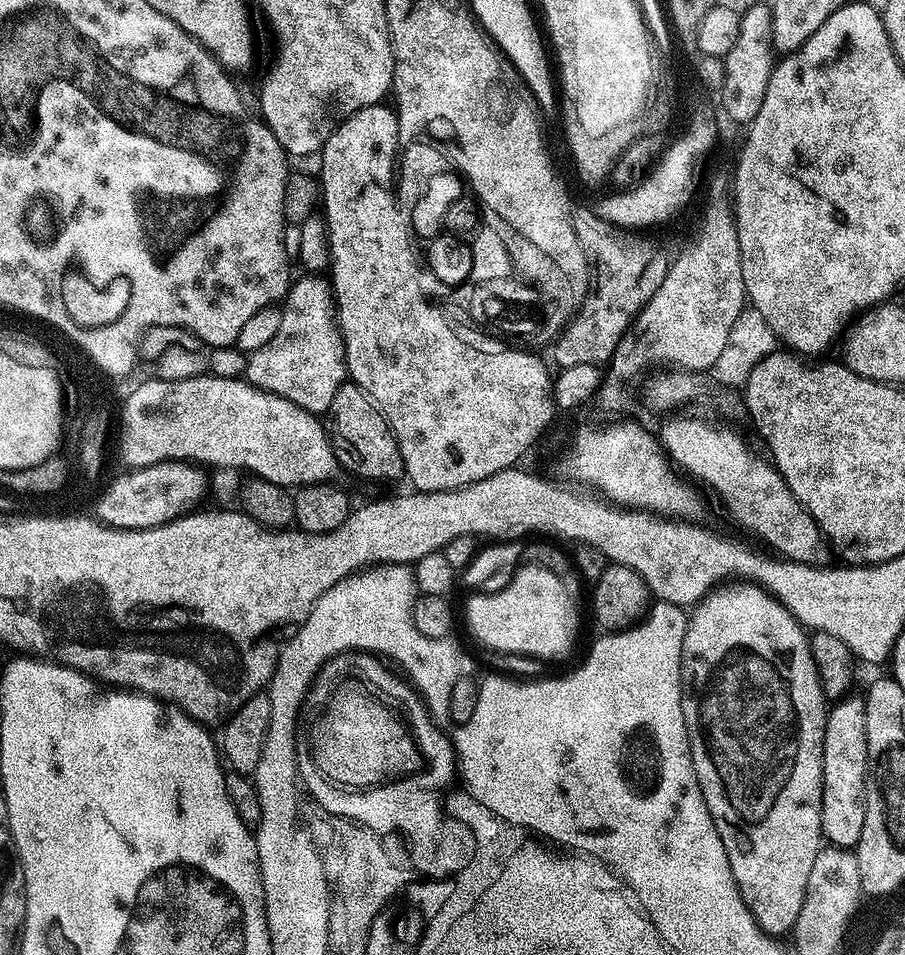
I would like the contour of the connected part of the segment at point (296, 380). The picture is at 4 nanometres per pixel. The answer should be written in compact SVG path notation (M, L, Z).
M300 274L291 281L280 308L282 322L262 350L247 353L244 376L248 383L278 394L313 414L327 413L334 394L349 379L344 335L337 319L331 283L320 274Z

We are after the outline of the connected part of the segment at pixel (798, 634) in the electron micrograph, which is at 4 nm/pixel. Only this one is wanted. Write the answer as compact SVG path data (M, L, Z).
M728 582L708 593L699 604L691 609L686 638L682 642L680 659L680 693L682 694L682 718L686 722L686 734L690 742L690 754L694 762L694 774L718 826L718 838L726 846L726 858L734 874L734 882L756 919L756 924L773 938L791 933L796 926L798 910L802 910L802 898L806 898L806 882L810 882L810 870L814 858L818 858L822 847L822 758L823 740L829 709L826 707L824 691L818 678L818 670L812 657L812 641L803 624L792 616L786 606L775 596L755 582Z

